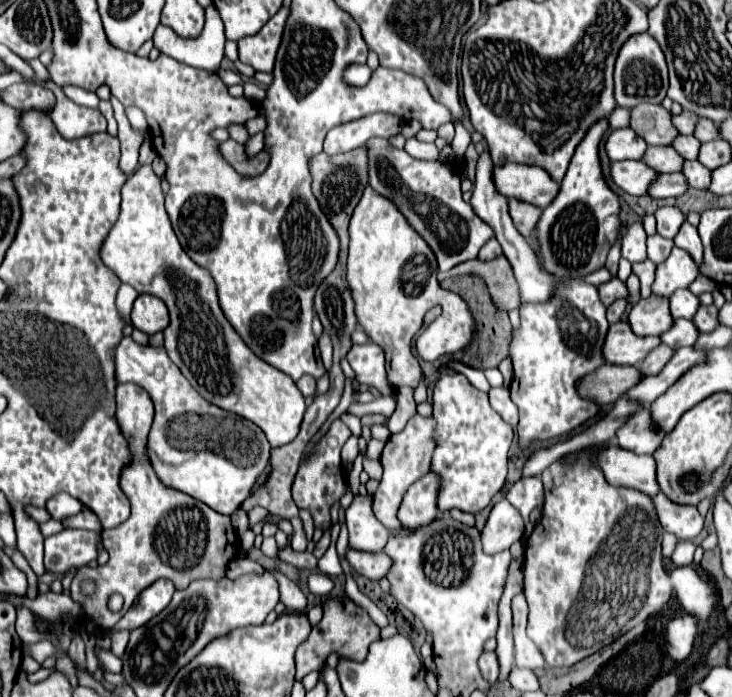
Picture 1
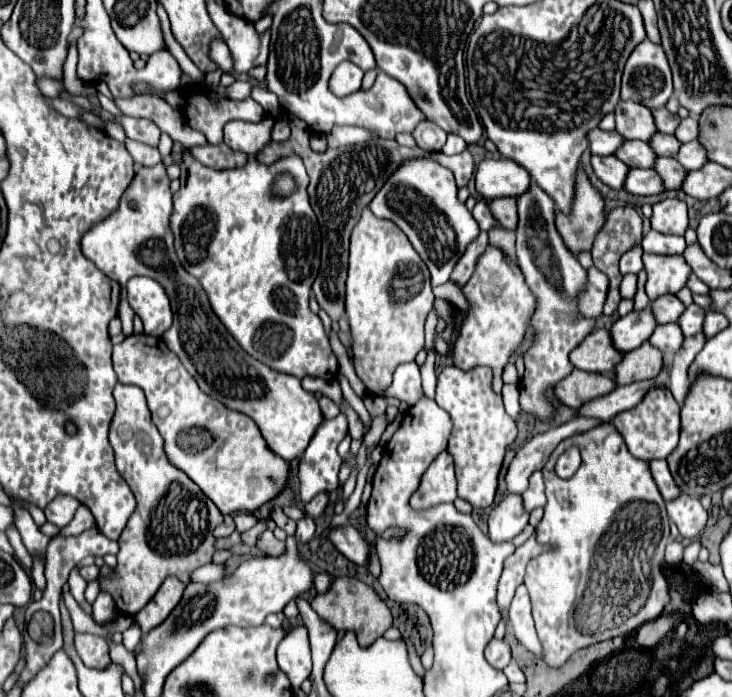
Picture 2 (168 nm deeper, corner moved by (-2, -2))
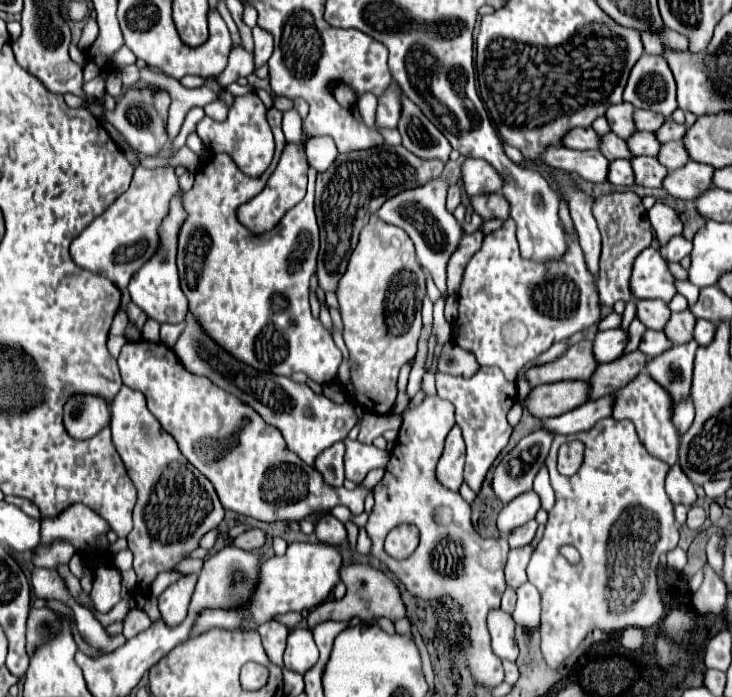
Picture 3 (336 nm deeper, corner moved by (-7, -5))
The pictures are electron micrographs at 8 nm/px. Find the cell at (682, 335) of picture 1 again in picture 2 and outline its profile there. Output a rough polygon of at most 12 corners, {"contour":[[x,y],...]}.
{"contour":[[678,323],[658,325],[648,339],[664,355],[682,349],[684,333]]}

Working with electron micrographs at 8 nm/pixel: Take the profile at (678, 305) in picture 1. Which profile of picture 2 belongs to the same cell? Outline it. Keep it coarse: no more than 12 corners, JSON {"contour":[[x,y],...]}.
{"contour":[[676,295],[652,301],[658,323],[678,321],[686,305]]}

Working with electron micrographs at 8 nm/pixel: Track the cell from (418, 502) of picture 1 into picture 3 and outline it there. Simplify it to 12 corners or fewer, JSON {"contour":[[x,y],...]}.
{"contour":[[455,424],[445,440],[437,478],[449,490],[463,482],[465,442]]}

